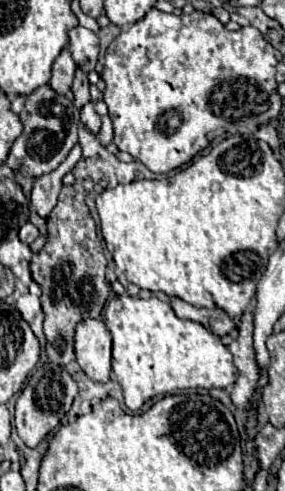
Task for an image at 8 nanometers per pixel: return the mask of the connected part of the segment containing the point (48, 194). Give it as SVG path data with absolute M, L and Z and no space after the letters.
M75 145L66 158L64 164L60 164L54 172L50 174L44 174L40 178L34 180L34 188L32 188L32 194L30 194L30 202L34 206L34 210L46 218L52 208L56 206L56 198L58 198L58 192L60 192L60 186L62 186L62 176L66 172L70 172L78 160L81 158L82 150L80 145Z

